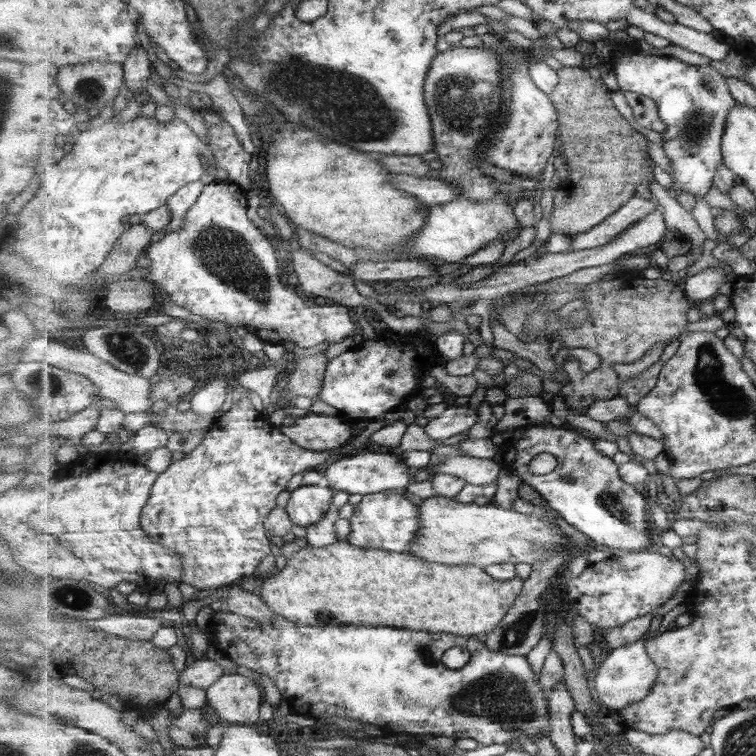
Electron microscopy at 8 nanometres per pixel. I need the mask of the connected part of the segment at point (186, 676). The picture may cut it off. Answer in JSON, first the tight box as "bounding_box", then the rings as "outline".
{"bounding_box":[181,660,224,690],"outline":[[[197,660],[188,662],[186,667],[181,670],[181,682],[185,684],[183,689],[204,688],[207,690],[224,674],[223,666],[217,664],[215,660]]]}

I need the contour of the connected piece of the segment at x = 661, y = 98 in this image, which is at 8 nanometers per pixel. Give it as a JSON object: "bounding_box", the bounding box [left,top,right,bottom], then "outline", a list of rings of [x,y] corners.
{"bounding_box":[610,40,737,197],"outline":[[[632,40],[630,44],[624,46],[617,46],[614,43],[610,42],[614,45],[614,53],[612,55],[611,66],[613,67],[613,72],[616,75],[616,80],[619,84],[619,89],[621,91],[629,90],[629,92],[637,92],[643,93],[643,95],[649,96],[649,98],[655,100],[657,102],[658,112],[660,118],[668,125],[668,129],[665,130],[665,133],[662,134],[663,140],[663,150],[665,150],[665,156],[667,156],[669,160],[669,164],[671,164],[672,172],[671,172],[671,189],[676,197],[680,192],[687,191],[693,196],[703,197],[707,192],[709,192],[709,188],[714,186],[715,177],[718,176],[719,165],[723,165],[723,154],[722,154],[722,140],[723,135],[726,132],[726,119],[730,117],[731,110],[736,108],[737,102],[734,98],[734,95],[731,94],[730,84],[727,83],[727,78],[725,74],[720,74],[719,70],[715,70],[713,66],[703,65],[703,66],[691,66],[690,63],[683,62],[681,59],[675,59],[672,57],[667,57],[665,55],[654,55],[647,56],[647,54],[642,54],[641,48],[635,44],[635,41]]]}

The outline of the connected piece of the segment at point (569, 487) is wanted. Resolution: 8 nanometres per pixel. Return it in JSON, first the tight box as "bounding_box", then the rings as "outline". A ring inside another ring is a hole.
{"bounding_box":[501,420,656,552],"outline":[[[552,420],[528,426],[517,441],[506,447],[514,448],[516,458],[512,465],[501,466],[517,475],[523,484],[535,489],[563,520],[588,538],[591,546],[597,543],[639,552],[656,541],[656,534],[649,522],[647,496],[623,481],[620,466],[595,447],[595,437]],[[544,453],[557,457],[557,469],[549,475],[535,476],[529,464],[535,456]]]}

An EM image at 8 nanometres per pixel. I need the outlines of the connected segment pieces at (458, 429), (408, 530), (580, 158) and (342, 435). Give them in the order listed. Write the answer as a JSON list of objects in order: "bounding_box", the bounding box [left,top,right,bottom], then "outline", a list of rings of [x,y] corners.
[{"bounding_box":[424,404,479,442],"outline":[[[454,404],[429,421],[424,427],[426,434],[436,442],[467,432],[479,422],[478,409],[468,408],[465,404]]]},{"bounding_box":[348,492,421,553],"outline":[[[379,492],[363,496],[360,503],[355,506],[352,518],[351,534],[348,541],[353,546],[366,549],[381,549],[395,553],[409,553],[411,542],[420,536],[421,511],[417,504],[413,504],[403,493],[386,494]]]},{"bounding_box":[549,66,655,236],"outline":[[[563,66],[558,70],[559,84],[555,91],[551,92],[558,110],[561,134],[560,152],[570,165],[571,174],[562,182],[562,187],[567,189],[567,198],[555,198],[555,207],[552,208],[549,217],[551,231],[568,236],[569,234],[581,234],[599,224],[603,224],[611,215],[622,209],[633,196],[637,195],[638,184],[651,184],[655,170],[649,160],[649,140],[633,128],[629,120],[623,118],[623,114],[615,108],[611,94],[613,91],[607,88],[605,82],[591,70],[580,67]]]},{"bounding_box":[278,412,357,452],"outline":[[[308,412],[295,420],[291,426],[280,426],[278,433],[285,433],[306,450],[324,452],[351,444],[357,432],[354,425],[348,425],[336,415]]]}]

